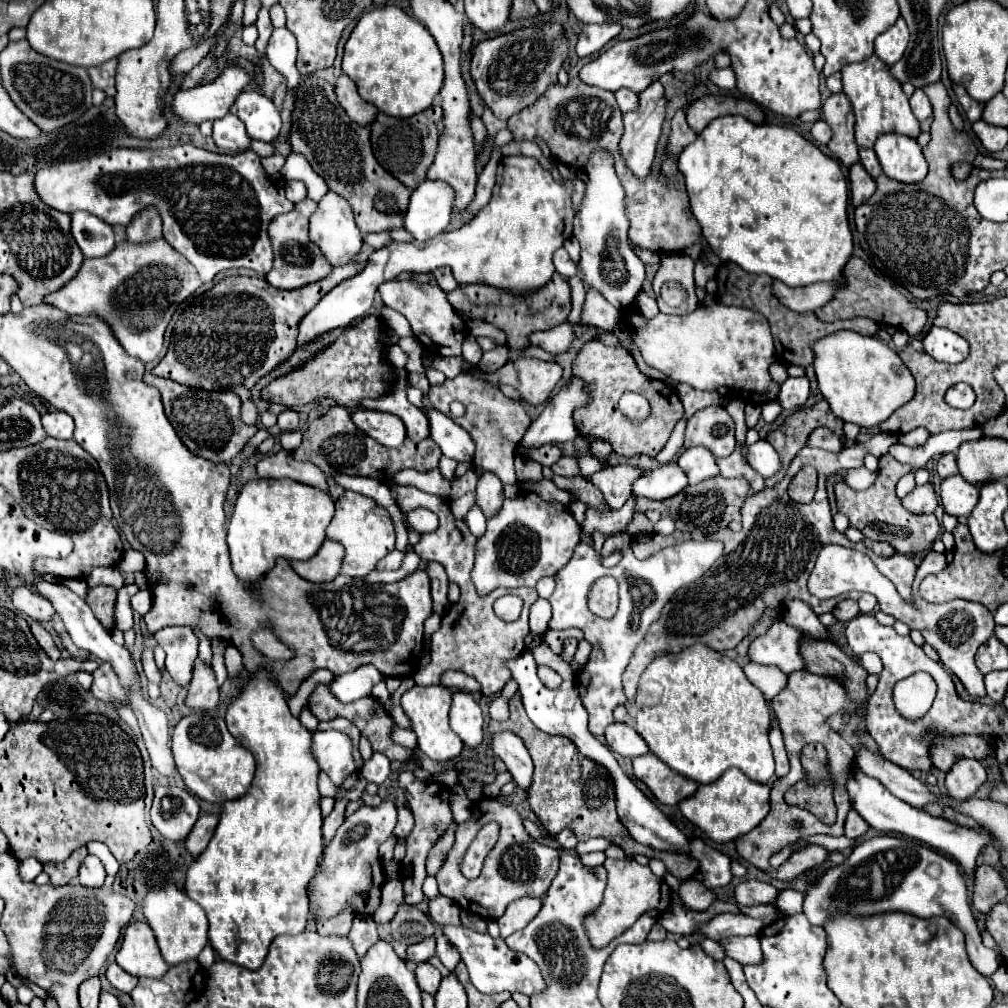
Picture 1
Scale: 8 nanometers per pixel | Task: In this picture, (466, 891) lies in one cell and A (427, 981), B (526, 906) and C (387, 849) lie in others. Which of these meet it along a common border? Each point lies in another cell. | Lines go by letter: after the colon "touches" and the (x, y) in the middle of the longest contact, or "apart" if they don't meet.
A: apart
B: touches (515, 900)
C: apart

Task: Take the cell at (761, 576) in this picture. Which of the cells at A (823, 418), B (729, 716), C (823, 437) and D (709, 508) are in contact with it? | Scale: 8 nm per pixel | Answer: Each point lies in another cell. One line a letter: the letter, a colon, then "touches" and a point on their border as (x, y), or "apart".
A: touches (788, 468)
B: touches (672, 653)
C: touches (824, 449)
D: touches (742, 504)

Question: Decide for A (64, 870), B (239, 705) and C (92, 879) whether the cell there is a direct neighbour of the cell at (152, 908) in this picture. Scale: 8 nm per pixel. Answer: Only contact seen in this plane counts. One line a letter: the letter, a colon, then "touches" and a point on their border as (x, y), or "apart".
A: apart
B: touches (202, 908)
C: apart

